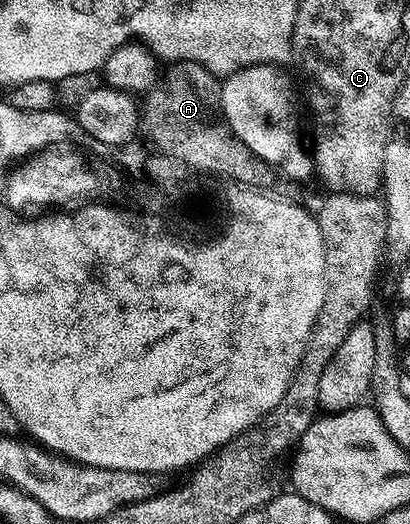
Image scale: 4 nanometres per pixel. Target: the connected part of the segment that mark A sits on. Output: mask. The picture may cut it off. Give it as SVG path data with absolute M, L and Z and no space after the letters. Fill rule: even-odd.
M175 62L161 71L154 89L140 102L141 137L162 150L180 155L193 166L231 174L246 182L258 182L260 159L255 158L241 140L231 138L226 127L216 124L214 108L218 106L218 94L215 85L208 80L205 68L198 62Z

